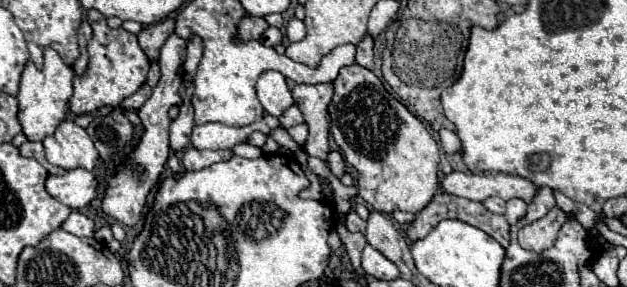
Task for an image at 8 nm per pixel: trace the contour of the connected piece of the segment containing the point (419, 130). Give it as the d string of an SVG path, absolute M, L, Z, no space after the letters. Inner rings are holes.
M354 63L354 65L350 65L348 69L342 69L342 71L340 71L340 75L334 79L334 99L332 99L330 107L328 107L328 113L330 113L330 133L332 133L334 141L336 141L336 145L338 145L340 151L344 153L344 159L346 159L350 165L354 165L354 169L358 171L358 187L356 187L356 193L358 193L374 211L392 213L392 211L400 209L400 211L418 213L420 209L424 209L424 205L428 205L428 201L432 199L432 195L434 195L436 189L438 189L438 157L440 157L438 145L436 145L434 137L430 135L430 131L424 127L424 123L422 123L416 115L412 115L398 99L394 99L394 97L386 91L386 87L382 85L382 81L380 81L370 69L364 69L362 65Z

